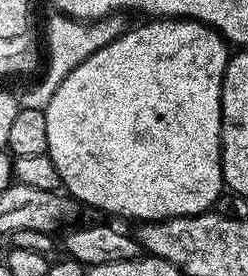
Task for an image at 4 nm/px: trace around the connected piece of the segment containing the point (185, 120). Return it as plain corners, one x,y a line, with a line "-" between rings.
169,17
167,19
148,19
137,29
125,28
106,47
94,51
54,91
54,99
44,108
46,115
46,139
48,157
60,176
60,184
67,196
81,206
89,205
92,209
101,209
104,213
113,213
116,217
129,217
135,223
146,221
168,221
171,217
189,217
209,212
215,206
220,194
225,192
224,172
220,166
220,96
222,79
228,66
230,46
210,25
201,21
189,21
187,17

